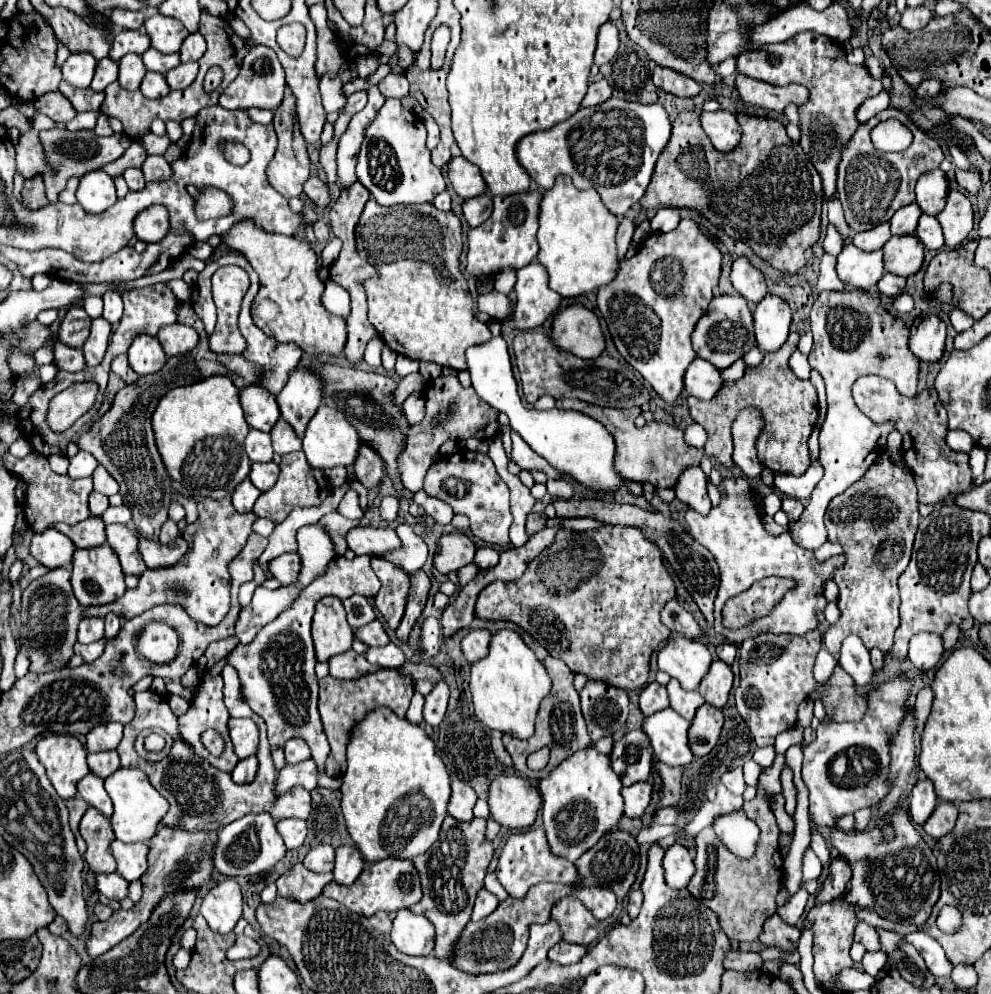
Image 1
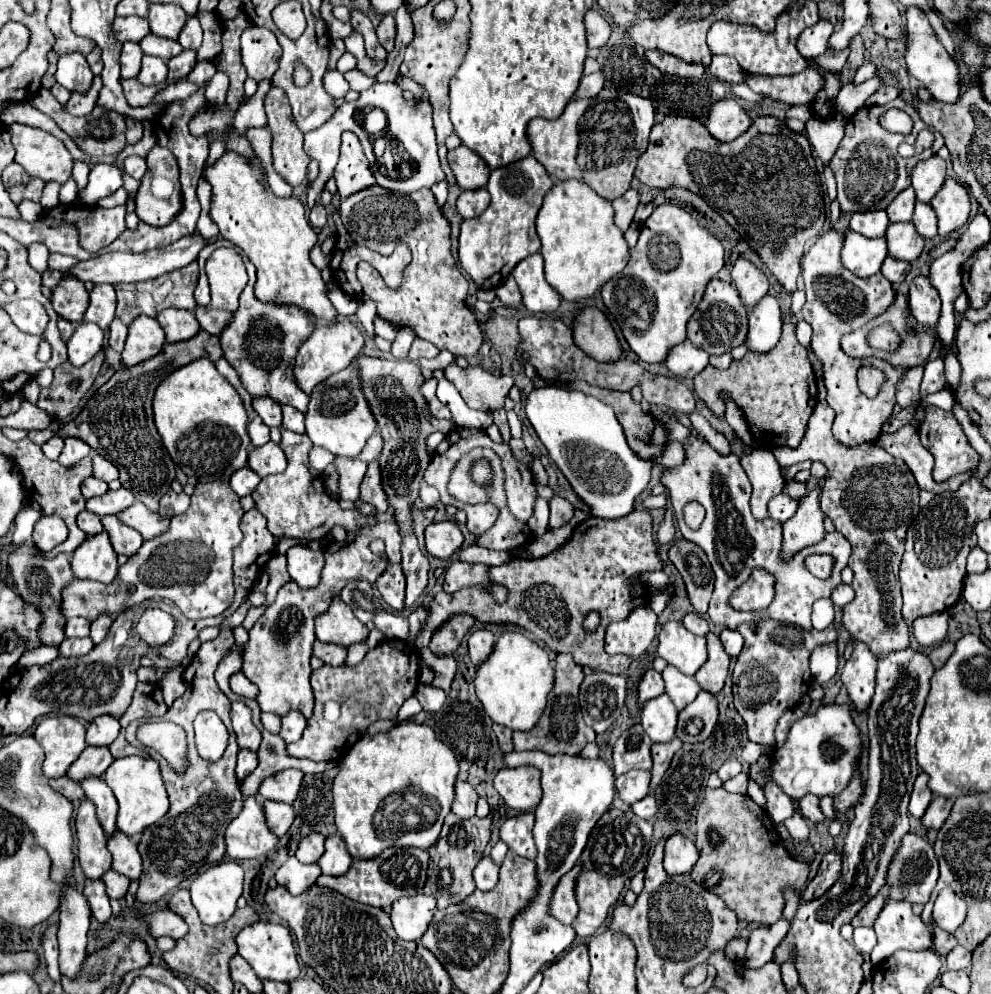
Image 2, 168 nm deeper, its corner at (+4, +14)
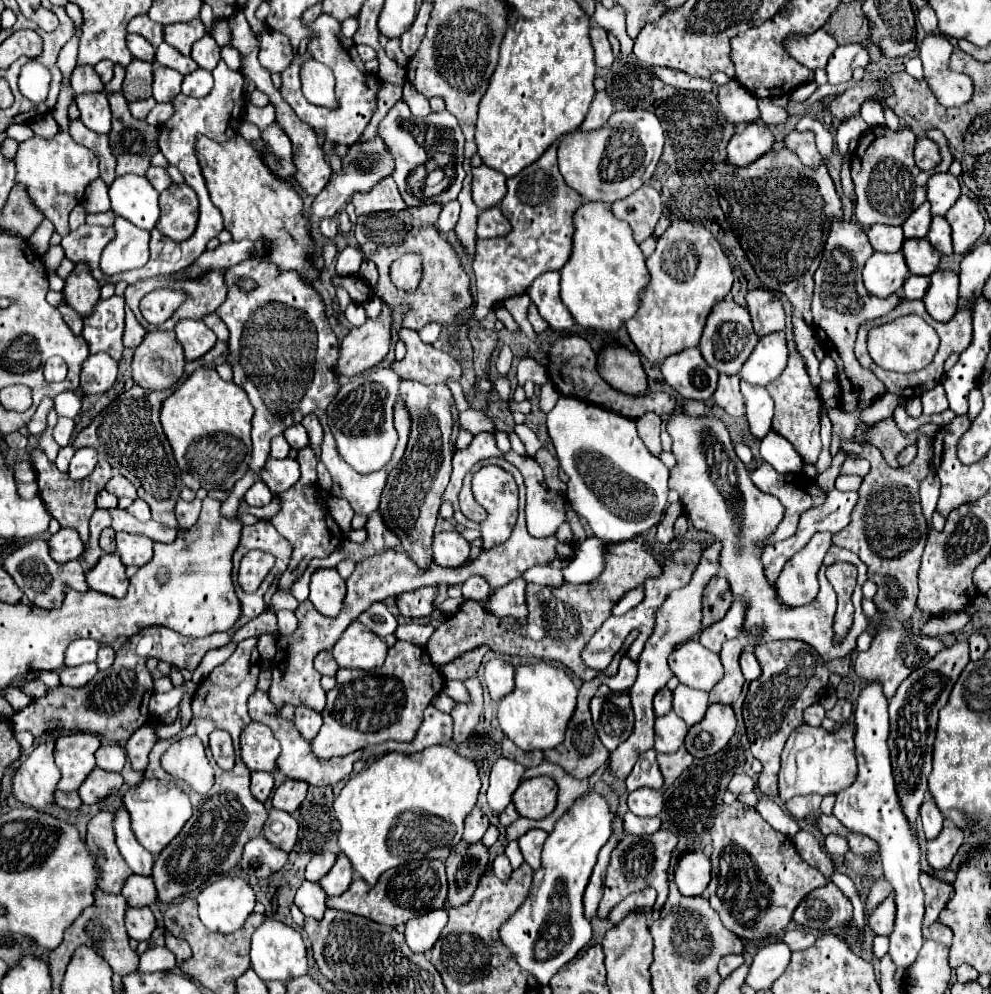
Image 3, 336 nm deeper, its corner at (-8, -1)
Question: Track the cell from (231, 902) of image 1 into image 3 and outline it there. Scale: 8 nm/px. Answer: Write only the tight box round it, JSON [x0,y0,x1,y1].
[199,877,255,933]

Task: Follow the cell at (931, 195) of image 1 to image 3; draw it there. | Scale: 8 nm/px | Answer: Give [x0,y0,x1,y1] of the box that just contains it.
[927,173,961,215]

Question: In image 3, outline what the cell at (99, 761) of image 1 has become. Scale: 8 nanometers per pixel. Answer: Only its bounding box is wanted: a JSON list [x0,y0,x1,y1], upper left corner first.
[79,769,123,805]

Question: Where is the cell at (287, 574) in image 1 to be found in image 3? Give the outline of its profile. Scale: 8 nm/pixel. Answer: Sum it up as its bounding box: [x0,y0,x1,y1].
[309,569,345,617]

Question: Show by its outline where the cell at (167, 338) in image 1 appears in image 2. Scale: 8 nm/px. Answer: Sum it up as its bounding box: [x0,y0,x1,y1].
[157,308,199,342]

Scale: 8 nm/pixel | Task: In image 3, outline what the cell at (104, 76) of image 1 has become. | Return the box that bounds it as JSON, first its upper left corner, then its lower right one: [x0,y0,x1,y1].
[93,61,113,83]

